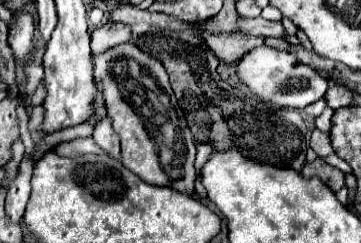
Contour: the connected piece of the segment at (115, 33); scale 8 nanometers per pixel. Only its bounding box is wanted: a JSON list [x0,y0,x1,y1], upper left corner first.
[90,22,132,54]

